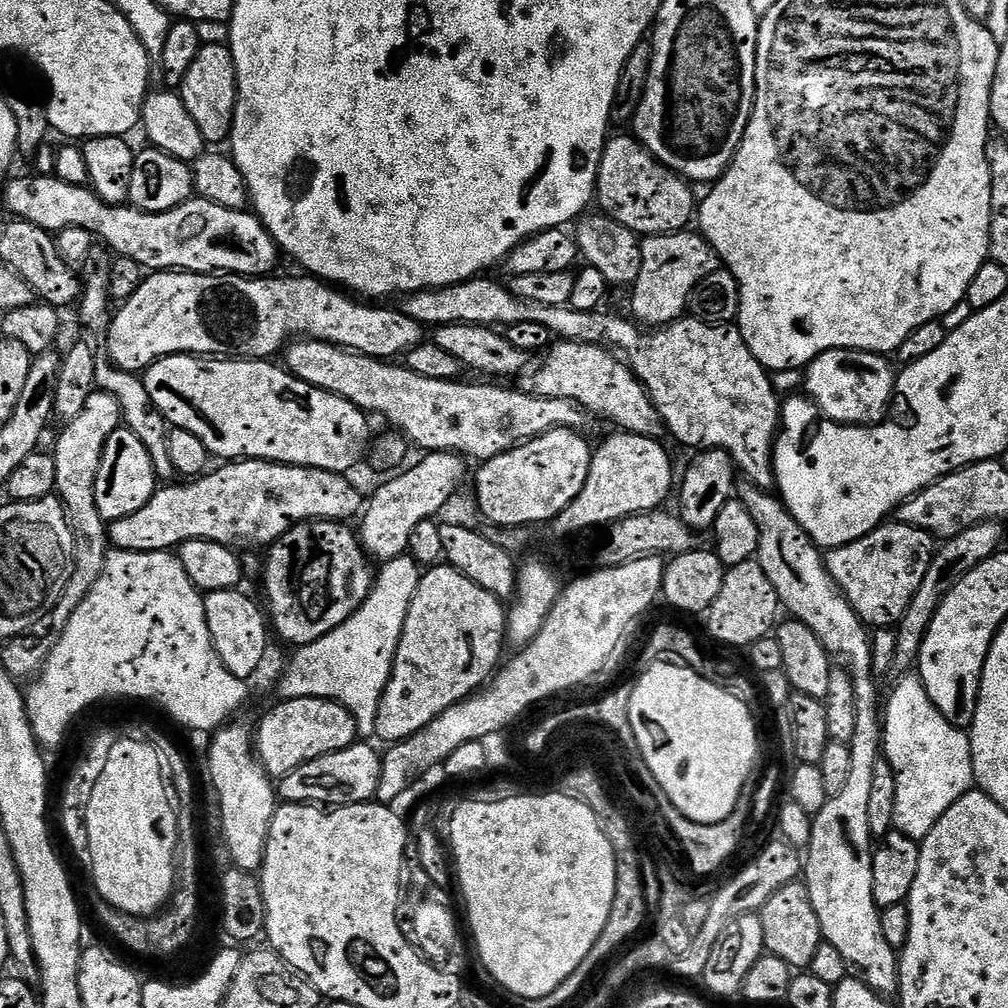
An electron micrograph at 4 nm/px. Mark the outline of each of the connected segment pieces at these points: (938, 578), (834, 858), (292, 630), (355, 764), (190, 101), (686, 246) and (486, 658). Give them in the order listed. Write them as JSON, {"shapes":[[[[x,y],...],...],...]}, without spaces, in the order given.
{"shapes":[[[[987,520],[962,530],[962,534],[947,537],[937,547],[936,555],[930,562],[930,570],[926,570],[926,578],[922,578],[922,586],[918,586],[918,594],[914,594],[906,614],[896,628],[898,650],[894,654],[894,669],[897,673],[907,673],[911,669],[908,667],[911,664],[913,667],[919,661],[926,630],[930,630],[930,622],[934,622],[934,614],[946,598],[946,594],[950,594],[950,590],[954,590],[958,581],[966,578],[966,574],[970,574],[970,570],[974,570],[974,566],[986,562],[986,558],[1001,551],[1003,544],[1000,543],[1004,540],[1004,528],[1005,525],[999,520]]],[[[751,482],[739,485],[738,499],[750,510],[754,522],[758,522],[758,550],[755,559],[760,561],[762,570],[766,570],[766,578],[770,578],[770,586],[778,594],[783,611],[791,619],[800,620],[822,642],[822,646],[837,661],[846,662],[846,667],[856,687],[856,705],[858,706],[858,726],[854,729],[854,738],[847,744],[850,750],[850,775],[842,794],[828,797],[826,806],[816,816],[812,817],[812,833],[806,849],[806,859],[802,864],[802,882],[808,888],[810,906],[814,906],[814,914],[818,914],[818,926],[823,943],[834,946],[838,954],[842,954],[842,962],[846,962],[849,977],[860,980],[872,992],[882,997],[892,998],[897,995],[900,986],[900,961],[897,949],[887,944],[882,935],[881,909],[874,902],[874,870],[872,869],[872,853],[874,837],[870,830],[869,803],[870,789],[874,778],[874,766],[882,759],[882,700],[876,697],[877,677],[872,675],[872,638],[869,629],[850,602],[842,594],[842,590],[834,582],[828,572],[828,565],[821,549],[798,526],[798,522],[788,513],[787,506],[779,495],[759,488]]],[[[307,520],[301,524],[295,524],[287,534],[277,540],[275,544],[267,549],[268,560],[263,561],[262,577],[264,576],[264,596],[268,599],[266,603],[266,612],[270,617],[271,627],[291,646],[303,646],[306,644],[313,644],[318,642],[318,638],[322,638],[326,634],[330,634],[330,630],[334,630],[338,626],[342,626],[342,622],[346,622],[354,613],[362,607],[366,602],[366,598],[372,593],[372,586],[374,583],[374,567],[373,561],[370,559],[367,552],[364,550],[364,545],[361,544],[359,535],[355,531],[348,529],[349,525],[344,522],[337,522],[335,520]]],[[[357,742],[351,744],[346,750],[338,750],[334,754],[314,758],[314,762],[306,762],[290,774],[279,777],[279,799],[285,804],[314,804],[317,806],[343,806],[345,804],[366,804],[375,801],[378,782],[382,774],[382,766],[380,765],[382,756],[379,751],[376,753],[368,744],[371,743]]],[[[228,44],[203,45],[178,91],[186,110],[190,110],[190,118],[194,118],[198,130],[202,130],[205,142],[216,146],[219,140],[227,141],[231,137],[236,113],[236,67]]],[[[696,230],[645,236],[641,239],[640,249],[642,270],[638,270],[636,283],[630,288],[633,312],[631,315],[641,325],[652,330],[662,329],[665,325],[681,319],[689,311],[692,292],[698,282],[702,282],[702,278],[714,274],[722,267],[720,256],[712,243]]],[[[441,562],[429,567],[421,575],[420,585],[406,614],[402,638],[398,642],[392,663],[392,676],[378,706],[375,739],[385,740],[385,745],[388,746],[399,744],[401,740],[421,732],[430,722],[450,710],[450,706],[468,699],[497,671],[504,644],[506,645],[506,608],[502,601],[490,594],[490,590],[482,590],[478,582],[470,582],[466,574],[447,563]]]]}

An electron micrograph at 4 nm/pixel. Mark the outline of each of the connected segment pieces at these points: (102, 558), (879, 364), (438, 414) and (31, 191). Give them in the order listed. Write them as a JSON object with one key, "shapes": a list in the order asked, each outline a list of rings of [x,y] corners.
{"shapes":[[[[95,390],[86,401],[86,406],[73,421],[63,425],[64,433],[56,440],[54,455],[58,466],[55,495],[64,503],[64,511],[68,513],[68,522],[76,533],[76,565],[72,571],[70,582],[66,582],[66,590],[62,598],[54,606],[54,610],[46,617],[46,625],[52,634],[66,630],[66,624],[74,615],[74,610],[82,606],[86,594],[94,590],[94,582],[102,578],[102,566],[106,566],[106,558],[110,551],[108,524],[98,514],[96,501],[96,479],[98,466],[102,466],[102,454],[106,450],[106,442],[114,430],[122,426],[120,403],[118,398]]],[[[835,348],[826,350],[820,356],[812,359],[804,372],[803,391],[809,400],[816,403],[820,410],[821,417],[825,420],[833,420],[836,424],[858,424],[871,426],[883,424],[889,419],[894,408],[896,398],[896,377],[897,369],[892,369],[893,361],[887,355],[879,352],[867,352],[857,348]]],[[[297,339],[289,343],[287,371],[321,388],[334,393],[344,400],[356,405],[365,413],[377,412],[389,420],[395,431],[403,434],[413,445],[416,444],[425,453],[429,452],[459,452],[465,458],[473,456],[476,462],[483,462],[502,454],[511,448],[517,448],[526,440],[533,440],[536,436],[546,434],[555,428],[583,429],[585,409],[579,404],[571,404],[568,400],[555,400],[534,396],[527,390],[515,392],[512,388],[495,388],[495,383],[460,384],[456,380],[435,380],[422,378],[422,374],[414,374],[406,366],[399,368],[399,363],[386,360],[375,360],[369,356],[362,356],[359,352],[350,352],[347,348],[337,348],[335,344],[327,344],[325,340]]],[[[54,174],[20,176],[9,179],[3,185],[4,200],[8,203],[11,215],[18,220],[28,220],[42,230],[59,234],[67,228],[81,228],[92,233],[93,237],[105,240],[107,247],[117,257],[129,256],[144,270],[179,270],[181,272],[211,272],[213,274],[231,274],[233,276],[267,277],[275,273],[278,249],[276,240],[264,228],[259,216],[251,211],[230,210],[218,206],[209,200],[193,198],[174,210],[165,212],[144,212],[141,208],[108,204],[101,200],[91,187],[83,184],[62,182]]]]}

